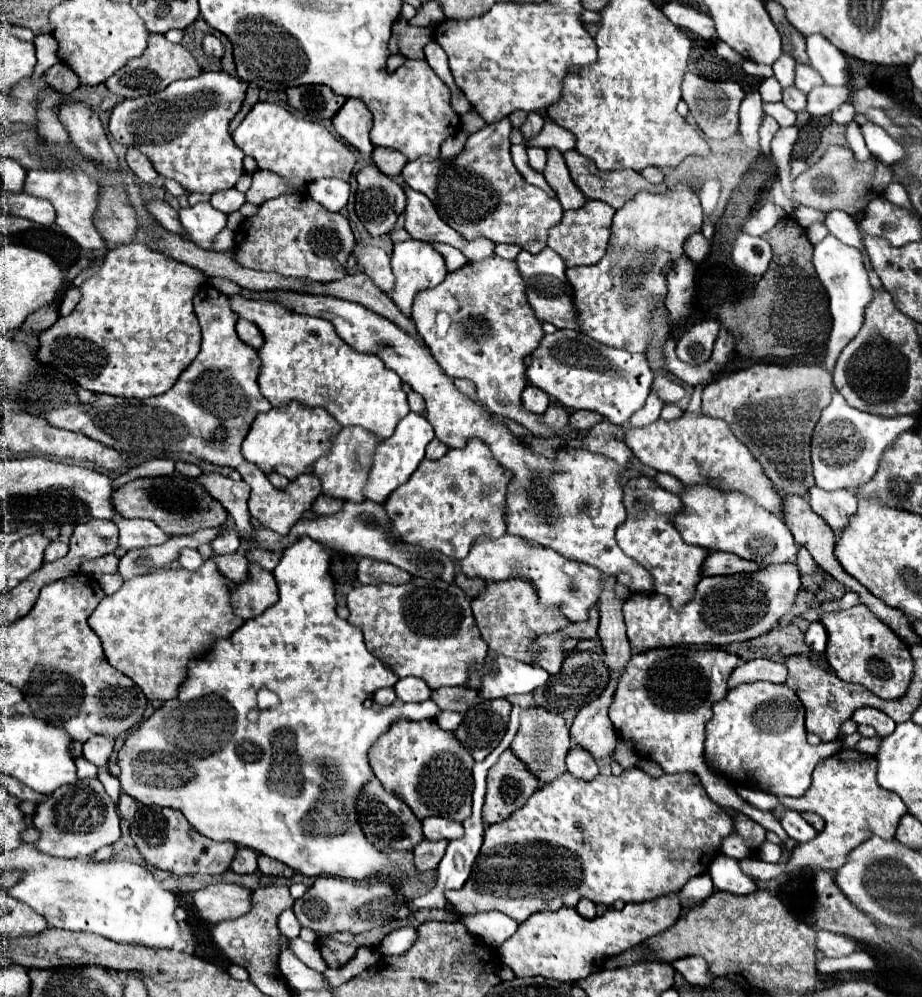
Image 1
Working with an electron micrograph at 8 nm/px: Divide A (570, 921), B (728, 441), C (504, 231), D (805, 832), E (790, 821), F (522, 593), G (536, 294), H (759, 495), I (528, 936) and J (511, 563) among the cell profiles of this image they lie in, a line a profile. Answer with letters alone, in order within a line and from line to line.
A I
B H
C
D E
F
G
J

